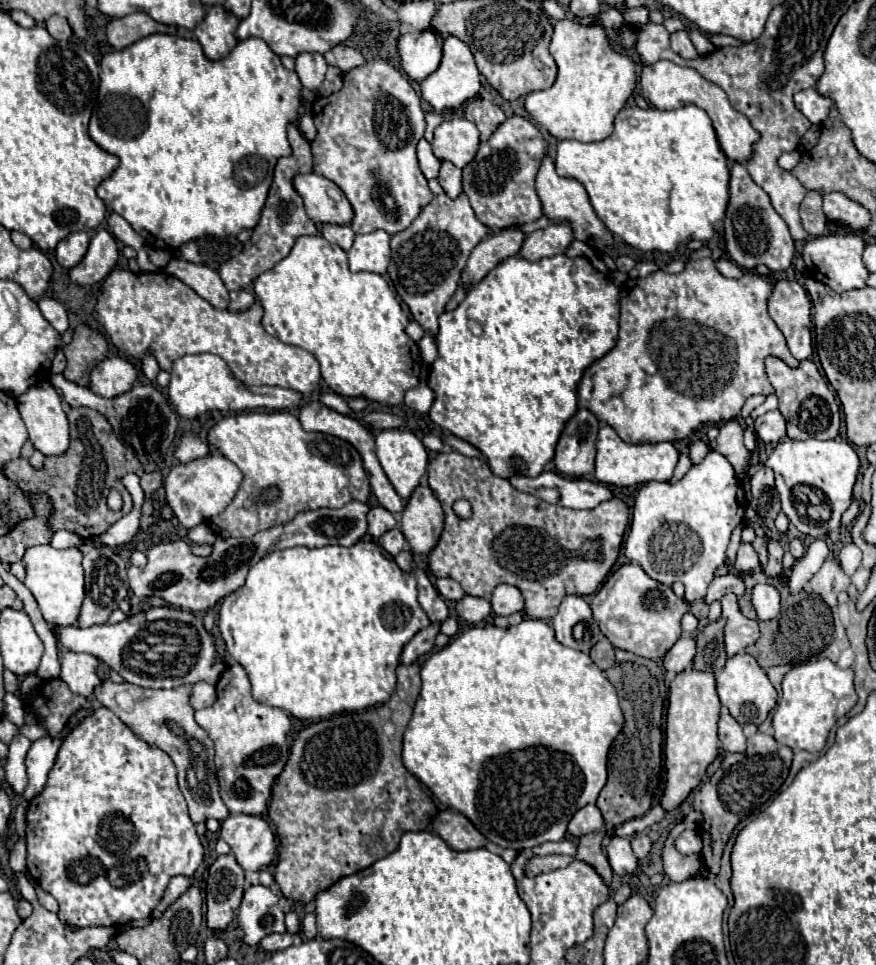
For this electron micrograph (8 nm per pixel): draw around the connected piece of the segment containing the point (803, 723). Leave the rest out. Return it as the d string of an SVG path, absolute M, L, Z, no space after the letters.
M816 660L794 666L782 680L782 698L772 720L774 738L792 750L820 752L836 720L848 714L850 708L858 702L852 678L854 672L850 668L842 670L830 660Z

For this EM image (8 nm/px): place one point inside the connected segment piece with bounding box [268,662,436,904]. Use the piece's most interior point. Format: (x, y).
(344, 798)

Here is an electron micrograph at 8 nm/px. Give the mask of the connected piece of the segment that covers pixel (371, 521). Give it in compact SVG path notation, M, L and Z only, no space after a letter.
M374 506L370 512L368 512L368 534L374 536L374 538L380 538L382 534L386 534L388 530L396 528L396 520L394 516L384 510L382 506Z

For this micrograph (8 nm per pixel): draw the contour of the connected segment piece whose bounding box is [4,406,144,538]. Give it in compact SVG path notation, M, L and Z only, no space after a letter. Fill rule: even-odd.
M86 406L72 408L68 412L68 422L72 446L68 448L68 454L64 454L64 458L46 458L42 470L36 470L28 464L28 460L18 458L16 462L4 466L4 474L12 482L16 482L26 496L28 486L32 486L32 490L44 490L52 498L52 530L68 530L82 538L90 538L106 532L124 516L124 512L128 514L132 510L132 498L122 484L122 476L128 472L142 474L144 466L134 454L128 454L124 450L122 442L112 432L110 422L98 410ZM110 488L118 488L122 492L124 510L112 512L106 508L106 496Z

